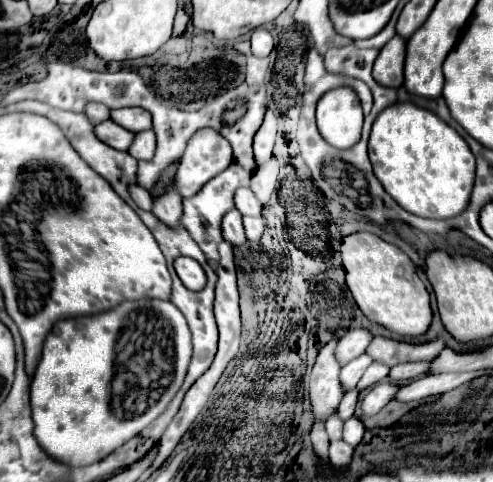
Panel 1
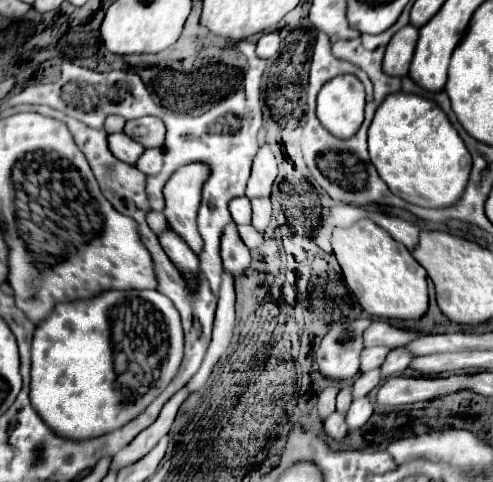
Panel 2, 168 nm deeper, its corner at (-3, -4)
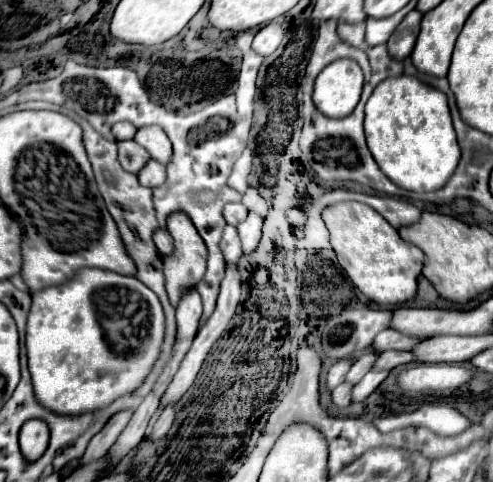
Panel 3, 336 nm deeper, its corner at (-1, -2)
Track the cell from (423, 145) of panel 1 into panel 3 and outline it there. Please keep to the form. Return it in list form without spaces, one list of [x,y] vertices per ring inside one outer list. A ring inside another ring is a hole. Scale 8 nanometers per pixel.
[[[399,75],[381,81],[365,105],[367,147],[379,169],[401,189],[429,193],[441,189],[461,161],[447,97],[417,77]]]

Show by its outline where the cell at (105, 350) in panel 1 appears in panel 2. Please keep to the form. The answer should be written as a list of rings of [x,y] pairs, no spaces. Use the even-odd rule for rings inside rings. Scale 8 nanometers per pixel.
[[[103,291],[87,301],[59,303],[35,327],[31,341],[31,403],[63,437],[91,439],[111,433],[137,417],[173,379],[183,359],[181,319],[171,299],[159,291]]]

